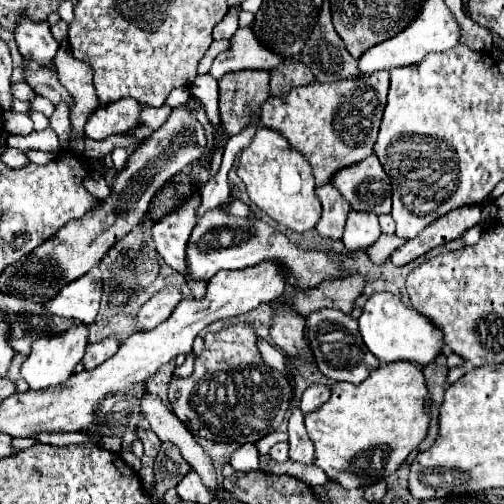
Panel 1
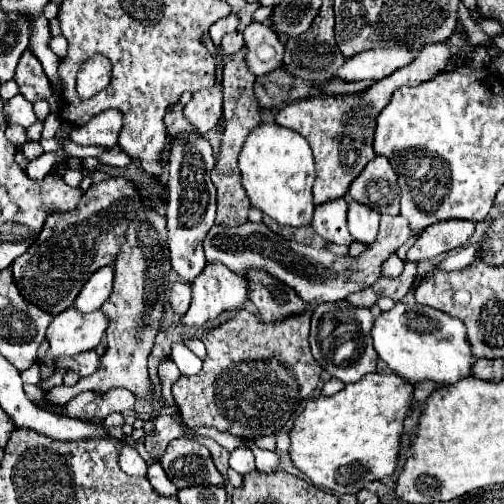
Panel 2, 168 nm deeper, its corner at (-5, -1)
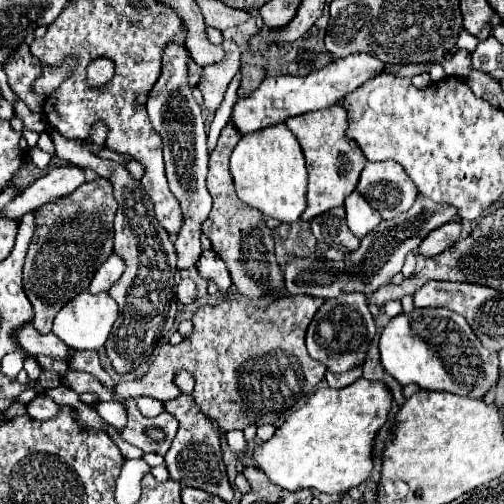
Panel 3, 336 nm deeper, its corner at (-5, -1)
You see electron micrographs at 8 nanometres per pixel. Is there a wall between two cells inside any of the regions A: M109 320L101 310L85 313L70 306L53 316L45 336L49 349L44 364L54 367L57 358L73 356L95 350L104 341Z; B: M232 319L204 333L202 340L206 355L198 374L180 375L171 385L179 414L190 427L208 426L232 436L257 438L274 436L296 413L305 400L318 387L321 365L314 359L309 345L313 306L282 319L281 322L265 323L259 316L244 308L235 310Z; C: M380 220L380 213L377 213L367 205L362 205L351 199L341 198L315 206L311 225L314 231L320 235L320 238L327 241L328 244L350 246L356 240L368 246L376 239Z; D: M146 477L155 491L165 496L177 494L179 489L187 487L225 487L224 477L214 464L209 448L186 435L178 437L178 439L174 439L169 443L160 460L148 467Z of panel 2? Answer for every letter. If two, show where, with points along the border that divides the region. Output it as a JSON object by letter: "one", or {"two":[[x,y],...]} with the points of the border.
{"A":"one","B":"one","C":{"two":[[348,199],[346,226],[347,231],[355,239]]},"D":{"two":[[158,461],[165,475],[179,488]]}}

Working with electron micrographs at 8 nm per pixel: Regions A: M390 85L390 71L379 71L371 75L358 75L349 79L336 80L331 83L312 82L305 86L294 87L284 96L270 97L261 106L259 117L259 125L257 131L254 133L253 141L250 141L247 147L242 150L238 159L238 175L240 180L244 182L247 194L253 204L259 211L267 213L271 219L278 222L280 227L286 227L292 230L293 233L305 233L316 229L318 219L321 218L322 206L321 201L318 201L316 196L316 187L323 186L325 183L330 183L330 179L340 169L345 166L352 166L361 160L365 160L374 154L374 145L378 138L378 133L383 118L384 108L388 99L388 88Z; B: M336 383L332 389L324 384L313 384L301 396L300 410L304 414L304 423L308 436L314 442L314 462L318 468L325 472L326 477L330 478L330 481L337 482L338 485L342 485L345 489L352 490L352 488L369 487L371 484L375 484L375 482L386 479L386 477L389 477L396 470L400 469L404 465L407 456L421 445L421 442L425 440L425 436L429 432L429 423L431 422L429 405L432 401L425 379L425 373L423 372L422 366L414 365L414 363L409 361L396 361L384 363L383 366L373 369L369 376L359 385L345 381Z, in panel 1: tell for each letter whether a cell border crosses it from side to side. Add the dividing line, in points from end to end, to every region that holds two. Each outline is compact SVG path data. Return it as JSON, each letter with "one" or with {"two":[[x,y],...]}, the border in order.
{"A":{"two":[[259,124],[278,131],[306,159],[316,186]]},"B":{"two":[[332,389],[329,397],[317,409],[304,415]]}}

